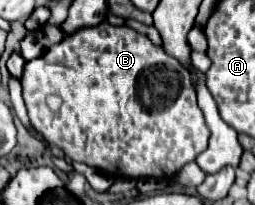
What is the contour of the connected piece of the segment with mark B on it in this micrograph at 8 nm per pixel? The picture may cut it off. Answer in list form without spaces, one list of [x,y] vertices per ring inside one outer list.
[[[99,23],[71,33],[43,57],[25,63],[21,85],[31,125],[51,145],[61,147],[73,161],[109,175],[171,179],[207,147],[209,129],[197,105],[189,71],[161,45],[151,43],[145,35],[127,25],[113,27],[109,23]]]

